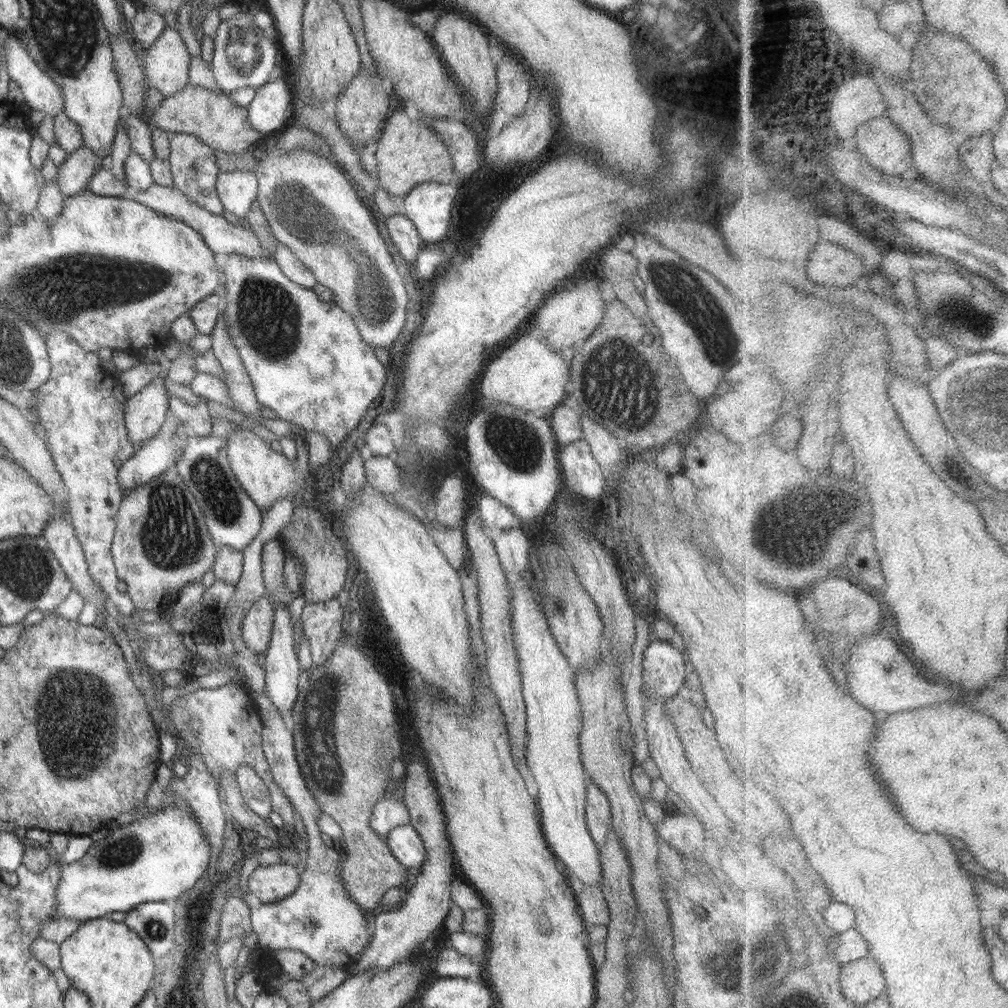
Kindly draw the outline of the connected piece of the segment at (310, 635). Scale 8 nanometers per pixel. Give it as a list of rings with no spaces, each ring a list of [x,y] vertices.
[[[338,598],[326,602],[306,603],[303,608],[298,626],[303,628],[304,634],[310,643],[312,660],[316,665],[321,665],[330,658],[334,652],[342,633],[342,622],[344,622],[344,604]]]

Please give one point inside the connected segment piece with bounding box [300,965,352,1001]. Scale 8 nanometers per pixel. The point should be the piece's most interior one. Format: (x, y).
(319, 982)

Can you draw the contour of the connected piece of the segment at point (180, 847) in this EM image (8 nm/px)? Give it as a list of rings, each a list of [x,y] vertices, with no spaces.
[[[178,798],[164,810],[156,810],[154,814],[146,814],[114,831],[110,830],[104,839],[94,841],[78,862],[61,863],[53,916],[55,919],[79,920],[84,923],[103,918],[112,912],[128,913],[146,902],[174,900],[190,890],[196,880],[204,880],[211,860],[210,844],[204,838],[200,824],[194,820],[190,806]]]

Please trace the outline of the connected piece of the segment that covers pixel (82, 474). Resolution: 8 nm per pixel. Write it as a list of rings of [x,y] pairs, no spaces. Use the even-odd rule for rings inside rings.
[[[54,331],[54,333],[50,333],[48,337],[46,337],[45,343],[47,344],[47,350],[50,358],[50,366],[52,366],[52,372],[50,373],[50,379],[46,380],[46,383],[42,384],[42,386],[34,389],[33,391],[27,392],[27,396],[31,399],[31,394],[36,394],[36,405],[30,407],[28,409],[28,415],[34,420],[35,424],[39,424],[39,428],[41,429],[41,435],[45,438],[45,442],[47,445],[47,450],[51,453],[53,458],[53,462],[55,463],[55,468],[62,476],[63,484],[65,485],[67,492],[67,502],[68,502],[68,510],[70,512],[70,521],[71,525],[74,528],[75,535],[78,537],[80,543],[82,543],[82,548],[84,549],[85,558],[87,564],[89,565],[88,573],[92,575],[92,579],[96,581],[96,583],[100,584],[102,590],[107,594],[108,600],[122,613],[123,615],[133,615],[135,612],[135,606],[132,602],[128,593],[120,592],[116,586],[118,586],[118,582],[121,580],[118,578],[117,571],[115,565],[113,564],[113,559],[111,556],[111,544],[115,534],[115,516],[117,510],[119,509],[120,503],[124,499],[126,495],[123,493],[123,488],[120,487],[118,481],[118,470],[123,466],[123,464],[128,461],[136,452],[136,447],[132,442],[129,442],[128,430],[125,424],[125,412],[124,406],[126,404],[127,396],[124,394],[122,390],[122,385],[118,384],[117,379],[113,374],[107,373],[107,371],[100,371],[100,358],[98,357],[97,352],[90,352],[83,349],[82,346],[78,345],[78,343],[74,342],[74,339],[66,333],[66,331]]]

